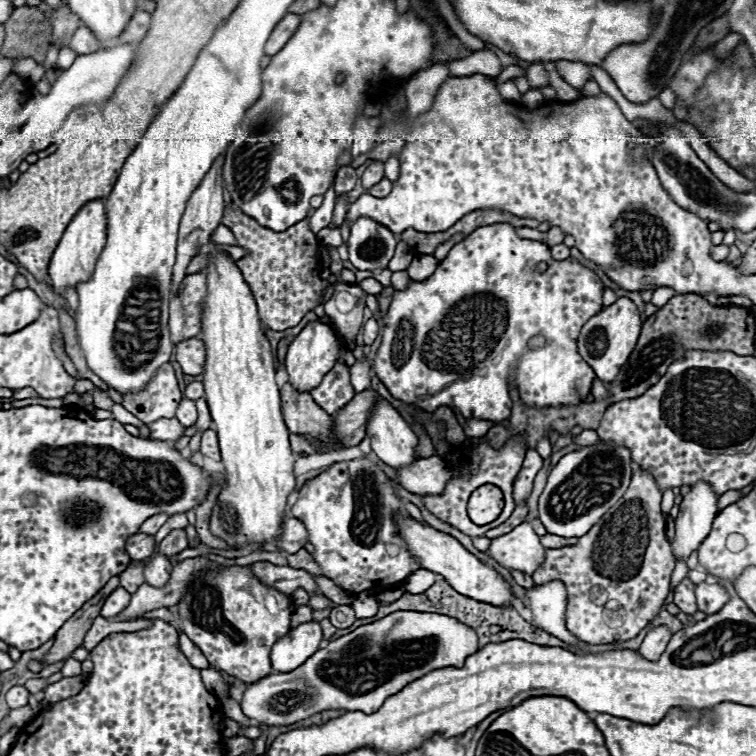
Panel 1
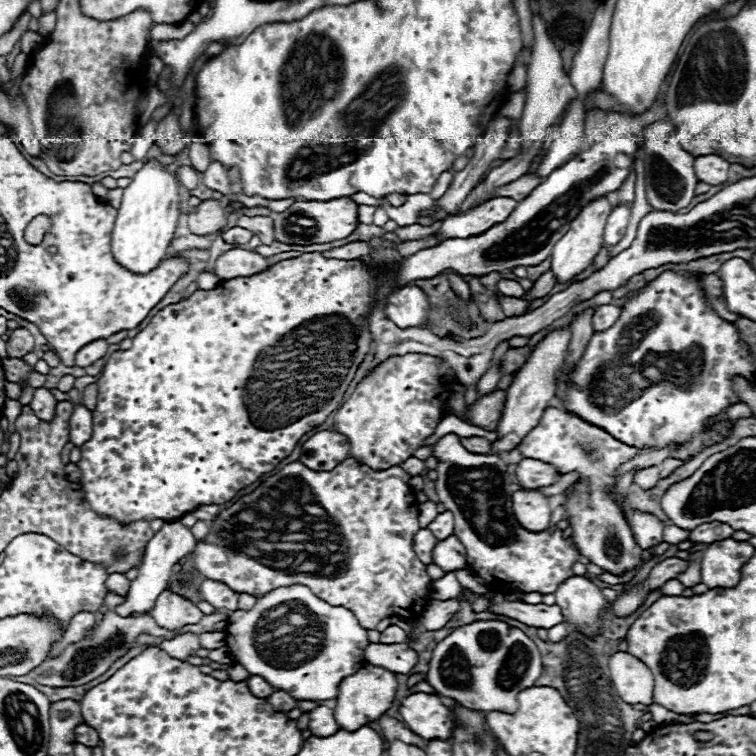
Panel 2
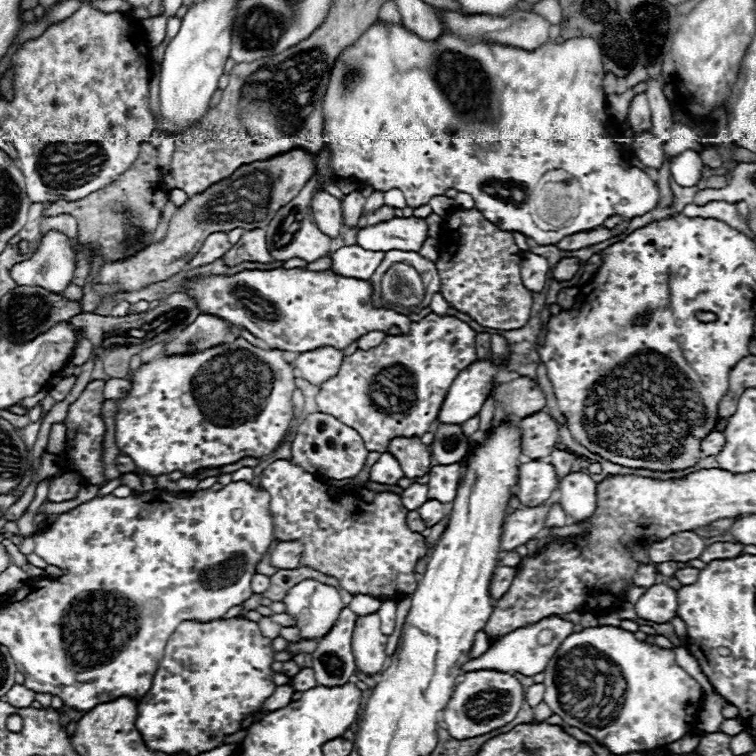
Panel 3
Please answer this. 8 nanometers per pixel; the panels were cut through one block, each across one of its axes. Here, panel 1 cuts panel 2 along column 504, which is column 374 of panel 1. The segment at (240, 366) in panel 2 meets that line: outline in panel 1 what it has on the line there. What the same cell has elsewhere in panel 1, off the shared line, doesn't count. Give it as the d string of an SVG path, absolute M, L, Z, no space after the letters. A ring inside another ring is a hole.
M366 216L354 220L350 226L348 252L350 262L358 270L386 268L394 256L396 244L398 238L394 232L388 232L384 224L376 224L376 220L368 220Z

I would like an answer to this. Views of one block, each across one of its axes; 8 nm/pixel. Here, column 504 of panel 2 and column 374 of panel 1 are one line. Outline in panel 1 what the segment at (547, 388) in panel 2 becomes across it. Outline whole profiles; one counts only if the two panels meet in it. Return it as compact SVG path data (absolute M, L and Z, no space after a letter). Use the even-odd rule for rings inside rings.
M382 396L376 400L376 408L372 408L366 436L370 438L372 450L378 454L378 458L392 468L400 468L418 460L416 434L400 416L400 412Z

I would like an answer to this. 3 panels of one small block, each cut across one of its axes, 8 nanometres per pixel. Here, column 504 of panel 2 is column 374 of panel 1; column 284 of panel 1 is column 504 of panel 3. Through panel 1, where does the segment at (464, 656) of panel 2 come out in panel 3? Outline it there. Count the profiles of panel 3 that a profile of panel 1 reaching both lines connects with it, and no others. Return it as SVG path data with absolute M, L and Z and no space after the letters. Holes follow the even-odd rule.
M474 670L474 672L466 672L462 676L462 682L456 684L454 696L450 698L442 716L450 736L456 740L466 740L466 738L482 736L512 722L522 702L524 702L524 688L514 676L496 670ZM490 690L496 692L498 696L494 702L486 702L486 698L482 696L482 692L490 692Z

